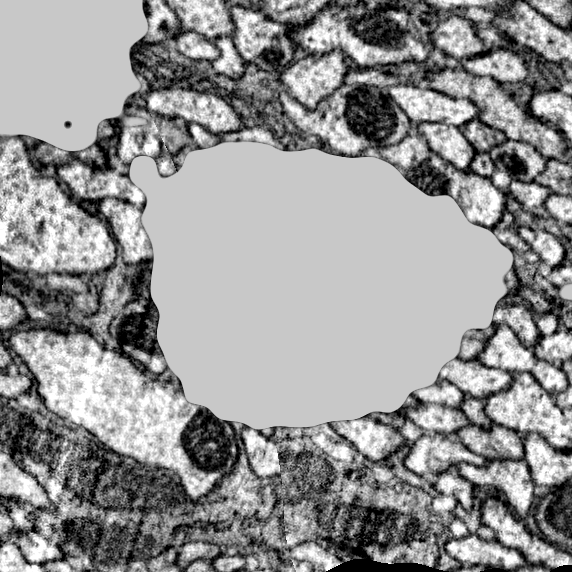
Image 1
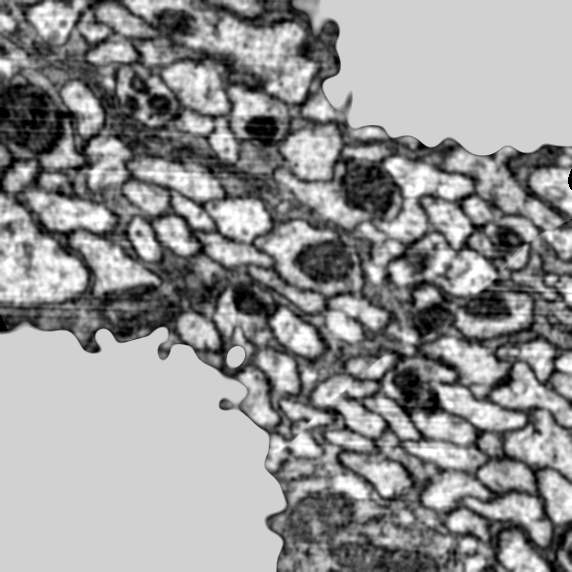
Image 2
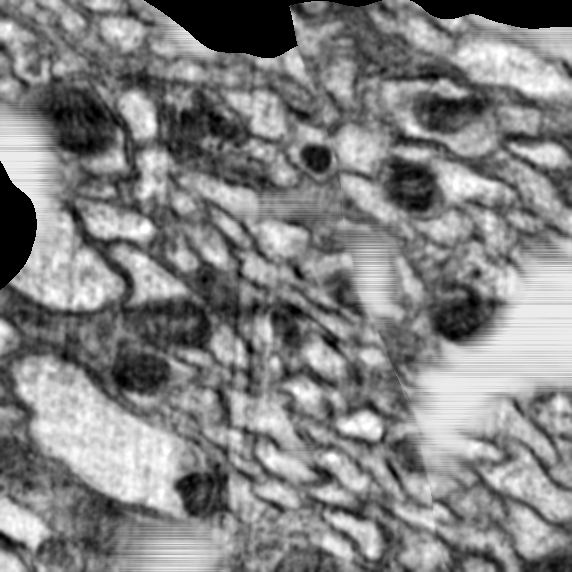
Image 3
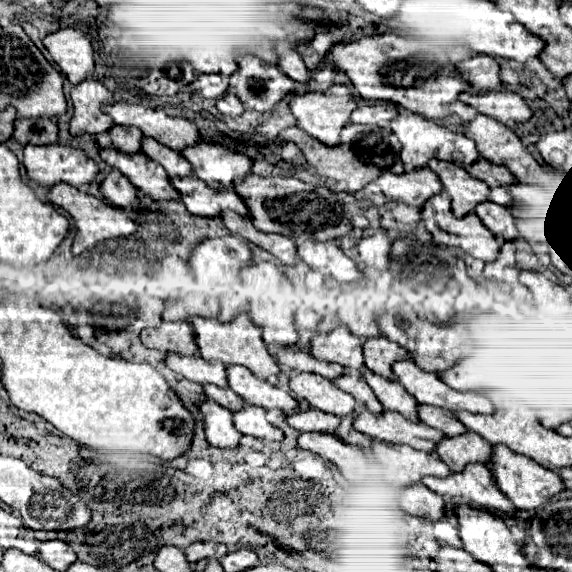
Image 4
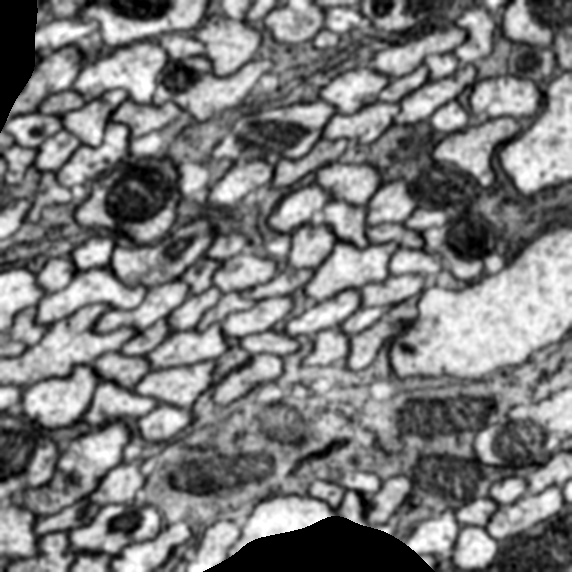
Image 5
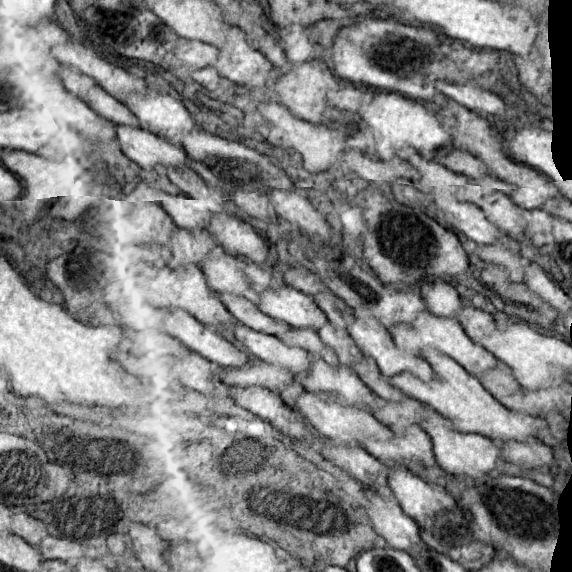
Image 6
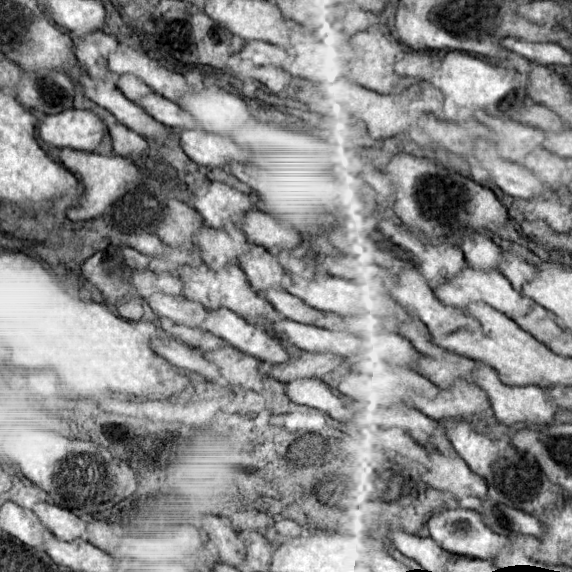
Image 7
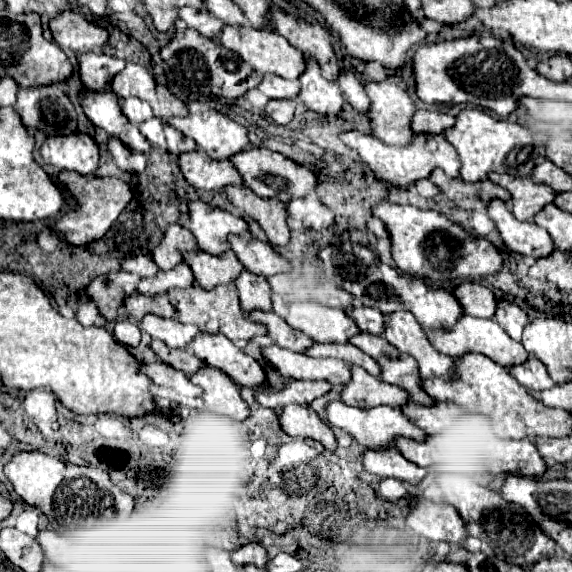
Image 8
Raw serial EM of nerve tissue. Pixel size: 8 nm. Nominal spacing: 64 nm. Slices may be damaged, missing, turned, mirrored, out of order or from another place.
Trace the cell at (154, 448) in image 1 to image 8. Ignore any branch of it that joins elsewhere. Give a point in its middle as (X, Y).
(32, 347)

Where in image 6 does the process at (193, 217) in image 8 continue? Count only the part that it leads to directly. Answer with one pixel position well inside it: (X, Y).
(190, 210)

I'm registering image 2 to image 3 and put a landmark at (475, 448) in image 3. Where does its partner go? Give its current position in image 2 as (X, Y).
(493, 414)

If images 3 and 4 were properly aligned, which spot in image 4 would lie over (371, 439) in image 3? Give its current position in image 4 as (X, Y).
(350, 365)

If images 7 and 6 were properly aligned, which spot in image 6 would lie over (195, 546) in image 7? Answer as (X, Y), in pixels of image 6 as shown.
(128, 556)

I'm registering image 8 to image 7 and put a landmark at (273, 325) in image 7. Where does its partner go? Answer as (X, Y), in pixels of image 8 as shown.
(271, 355)

